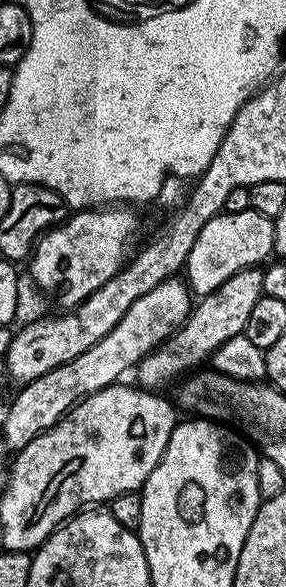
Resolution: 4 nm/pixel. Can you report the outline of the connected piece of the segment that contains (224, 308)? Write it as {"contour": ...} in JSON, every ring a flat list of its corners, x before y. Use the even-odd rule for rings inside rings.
{"contour":[[257,266,238,270,234,278,226,278,209,296,201,296,195,301,191,314,171,338,155,348,146,358,142,358,134,369,135,383,145,390,164,390,168,380,175,376,184,378,203,362,211,361,212,354,222,342,243,333,258,298,264,295,264,268]]}

